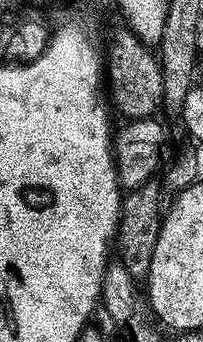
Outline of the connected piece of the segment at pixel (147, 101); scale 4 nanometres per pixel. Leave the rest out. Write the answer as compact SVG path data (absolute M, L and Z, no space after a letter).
M120 26L111 36L111 46L105 54L107 90L112 105L125 116L124 119L150 119L163 103L162 68L158 55L142 42L127 26Z

